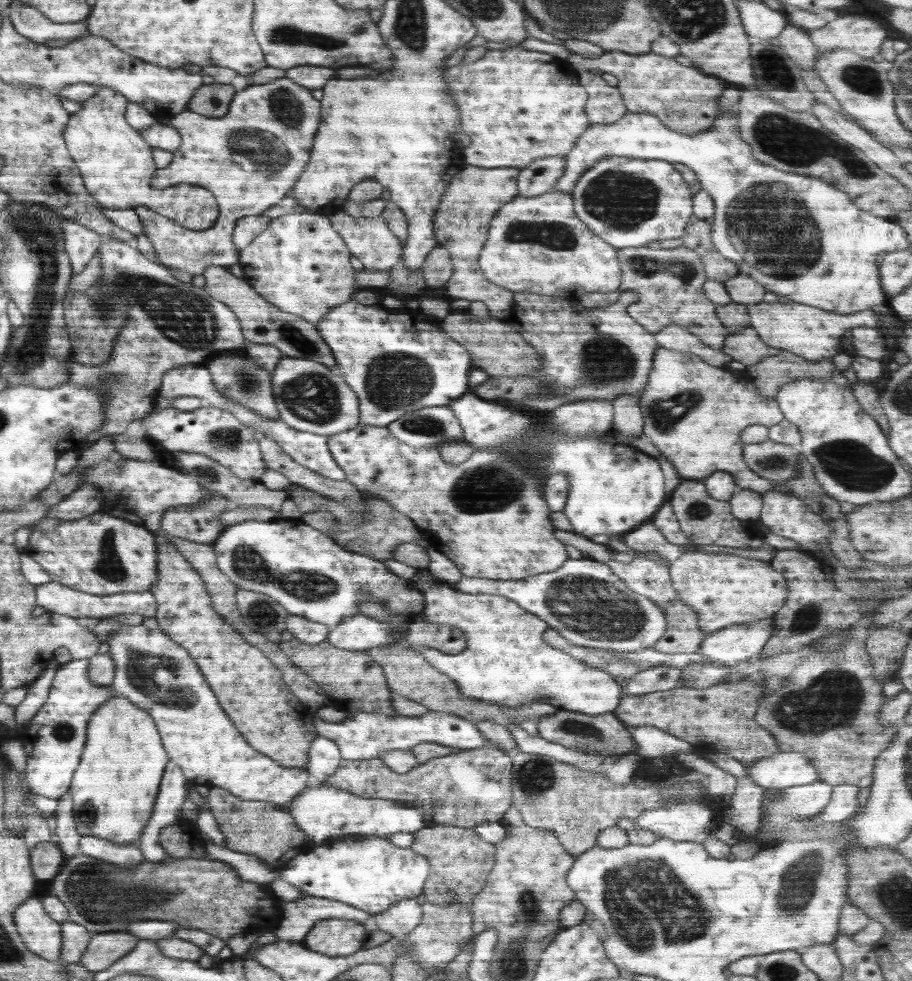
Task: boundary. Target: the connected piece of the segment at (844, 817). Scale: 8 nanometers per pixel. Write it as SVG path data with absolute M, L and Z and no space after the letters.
M839 785L833 788L829 804L818 815L812 817L813 822L838 822L850 821L858 812L857 804L858 787L847 788Z

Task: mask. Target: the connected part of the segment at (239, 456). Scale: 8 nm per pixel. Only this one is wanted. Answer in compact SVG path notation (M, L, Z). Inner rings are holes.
M204 404L193 412L178 411L171 407L154 410L142 419L142 430L146 432L148 440L155 439L171 453L194 452L208 456L220 462L238 478L259 479L267 469L252 428L248 428L222 408Z

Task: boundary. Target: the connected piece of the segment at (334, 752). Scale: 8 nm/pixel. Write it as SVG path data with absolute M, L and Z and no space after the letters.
M322 736L312 739L305 765L310 778L310 787L323 784L332 774L335 774L341 760L338 746L330 739Z

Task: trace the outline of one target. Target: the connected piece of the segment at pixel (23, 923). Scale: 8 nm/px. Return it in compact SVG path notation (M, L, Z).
M40 896L30 897L18 905L14 922L28 950L48 961L60 959L64 940L61 922L50 918Z

